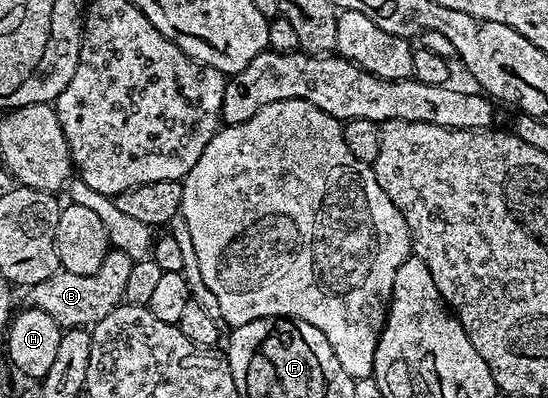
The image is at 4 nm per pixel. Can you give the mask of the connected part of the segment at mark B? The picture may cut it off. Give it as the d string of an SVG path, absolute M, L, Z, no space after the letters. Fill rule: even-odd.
M110 250L103 258L103 264L95 274L71 274L58 270L51 274L51 278L43 278L43 282L32 285L28 289L28 303L34 308L43 310L55 318L55 322L62 329L71 328L92 329L111 310L115 310L123 300L123 286L127 286L127 277L131 275L133 260L122 252Z

